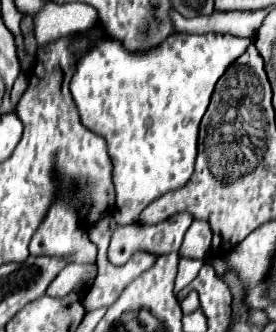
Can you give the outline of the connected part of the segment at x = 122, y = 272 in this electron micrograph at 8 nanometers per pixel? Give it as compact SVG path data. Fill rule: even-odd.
M135 252L125 266L117 268L117 266L111 266L105 258L97 256L99 276L83 300L83 306L87 306L87 312L101 306L111 306L131 280L135 280L139 274L143 274L155 264L155 258L157 256L149 252Z

